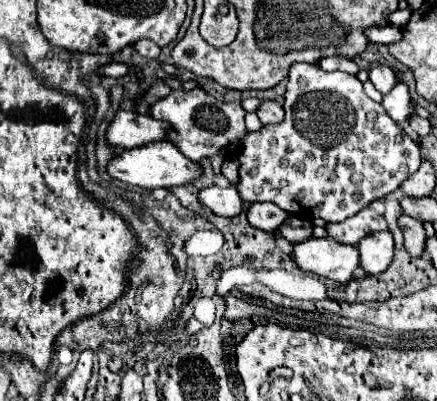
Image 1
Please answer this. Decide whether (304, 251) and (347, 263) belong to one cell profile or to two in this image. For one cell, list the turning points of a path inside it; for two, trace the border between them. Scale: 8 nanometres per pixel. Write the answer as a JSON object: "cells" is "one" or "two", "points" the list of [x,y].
{"cells":"one","points":[[325,257]]}

